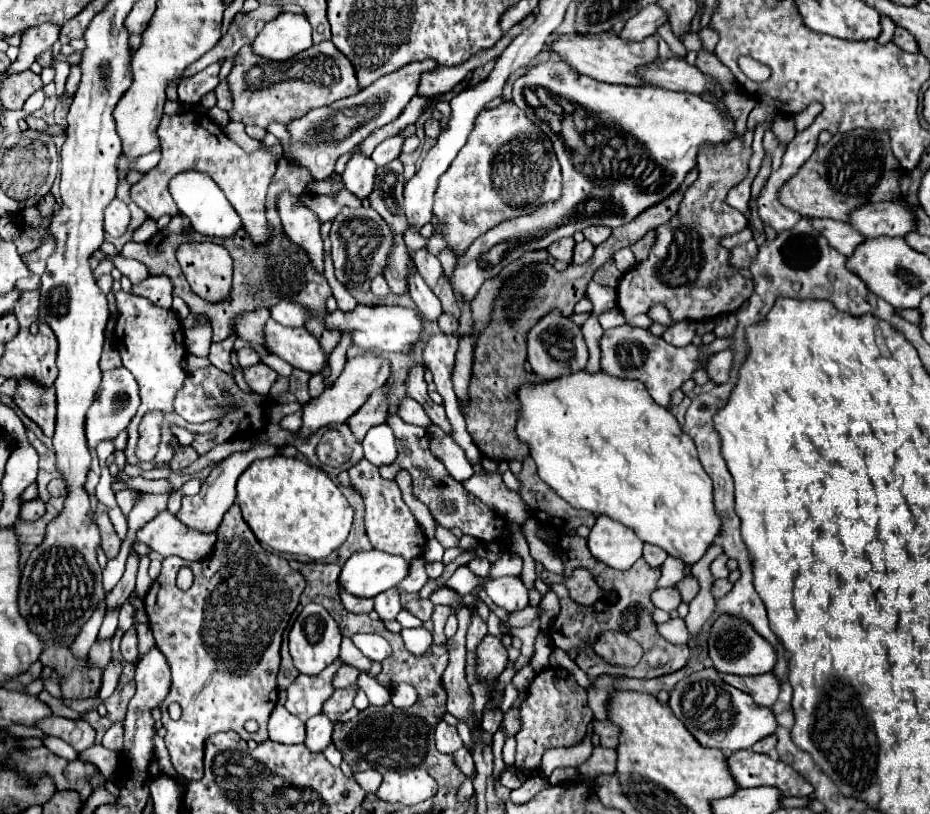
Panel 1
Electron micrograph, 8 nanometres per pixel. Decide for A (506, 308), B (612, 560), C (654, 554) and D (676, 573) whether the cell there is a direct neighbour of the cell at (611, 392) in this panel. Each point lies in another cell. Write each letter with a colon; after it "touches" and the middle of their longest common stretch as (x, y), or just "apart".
A: touches (518, 418)
B: touches (623, 524)
C: touches (657, 546)
D: touches (678, 559)

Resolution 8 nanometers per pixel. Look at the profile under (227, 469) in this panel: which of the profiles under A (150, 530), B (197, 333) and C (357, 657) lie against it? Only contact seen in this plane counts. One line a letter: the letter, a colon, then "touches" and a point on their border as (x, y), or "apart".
A: touches (193, 527)
B: apart
C: apart

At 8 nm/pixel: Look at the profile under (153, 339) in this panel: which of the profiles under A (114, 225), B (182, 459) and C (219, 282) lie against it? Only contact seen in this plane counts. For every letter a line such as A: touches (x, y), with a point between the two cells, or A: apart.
A: apart
B: touches (172, 447)
C: apart

